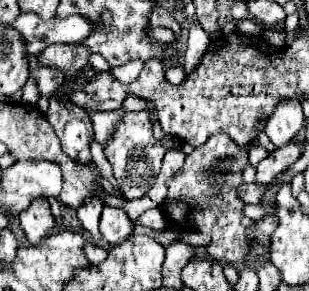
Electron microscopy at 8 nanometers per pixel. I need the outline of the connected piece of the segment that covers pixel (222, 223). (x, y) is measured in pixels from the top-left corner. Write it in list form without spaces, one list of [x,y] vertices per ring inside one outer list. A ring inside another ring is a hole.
[[[216,133],[212,135],[204,145],[196,147],[184,161],[180,173],[176,173],[176,177],[168,179],[168,195],[164,197],[162,203],[162,211],[164,215],[174,221],[174,223],[186,223],[186,231],[200,231],[210,235],[212,243],[206,247],[206,253],[214,259],[220,261],[220,265],[236,265],[242,267],[246,263],[254,263],[256,259],[262,259],[268,255],[270,249],[270,235],[274,233],[276,225],[278,225],[278,217],[276,215],[264,215],[258,221],[252,221],[244,215],[244,201],[238,197],[238,185],[234,183],[224,183],[220,193],[218,191],[210,191],[208,185],[200,179],[200,173],[204,169],[208,169],[210,165],[214,165],[214,161],[222,155],[230,155],[234,159],[234,167],[232,173],[242,173],[248,167],[248,149],[252,145],[246,147],[238,147],[232,139],[228,139],[226,133]],[[248,235],[254,235],[254,243],[248,239]]]

